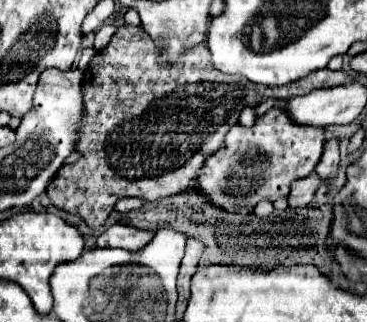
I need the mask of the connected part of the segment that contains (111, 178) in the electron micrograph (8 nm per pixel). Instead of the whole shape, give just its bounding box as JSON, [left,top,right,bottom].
[46,25,348,229]

